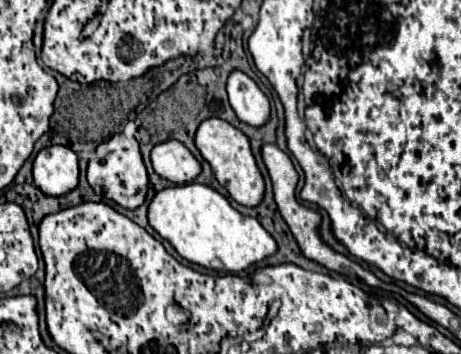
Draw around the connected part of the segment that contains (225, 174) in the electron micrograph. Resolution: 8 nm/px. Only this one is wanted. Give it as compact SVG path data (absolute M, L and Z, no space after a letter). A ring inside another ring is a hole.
M209 118L209 120L201 122L197 136L195 136L195 144L197 144L199 152L203 154L203 158L211 164L215 178L229 190L229 194L235 202L239 202L241 206L247 206L247 208L255 208L261 204L261 200L265 196L265 180L257 168L249 138L241 130L233 128L229 122L221 120L221 118Z

